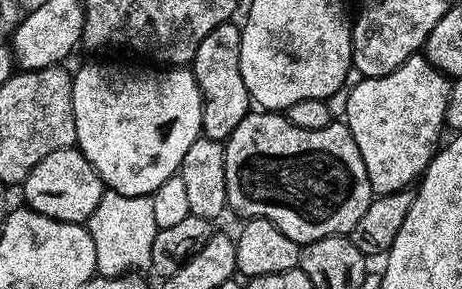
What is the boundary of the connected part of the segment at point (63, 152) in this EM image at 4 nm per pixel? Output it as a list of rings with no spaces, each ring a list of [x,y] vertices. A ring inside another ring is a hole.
[[[77,146],[56,149],[30,170],[30,176],[20,185],[25,206],[44,217],[65,223],[85,224],[92,217],[104,190],[102,178],[94,166],[82,156]]]

